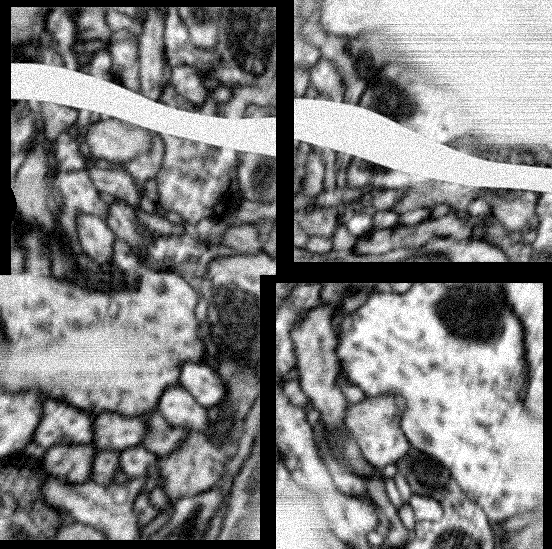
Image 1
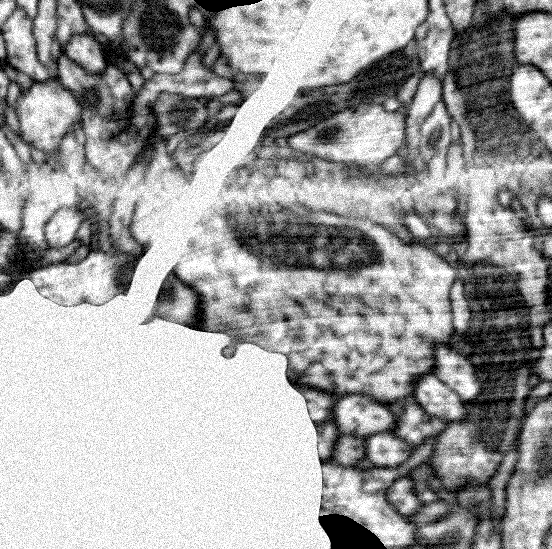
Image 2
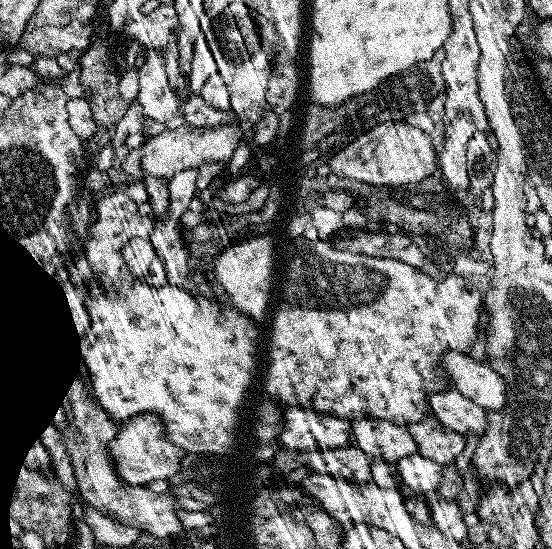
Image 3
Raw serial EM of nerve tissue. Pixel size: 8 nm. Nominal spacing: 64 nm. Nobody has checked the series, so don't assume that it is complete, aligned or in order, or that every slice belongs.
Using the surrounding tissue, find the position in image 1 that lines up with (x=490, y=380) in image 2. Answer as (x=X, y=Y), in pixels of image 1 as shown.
(x=226, y=382)

